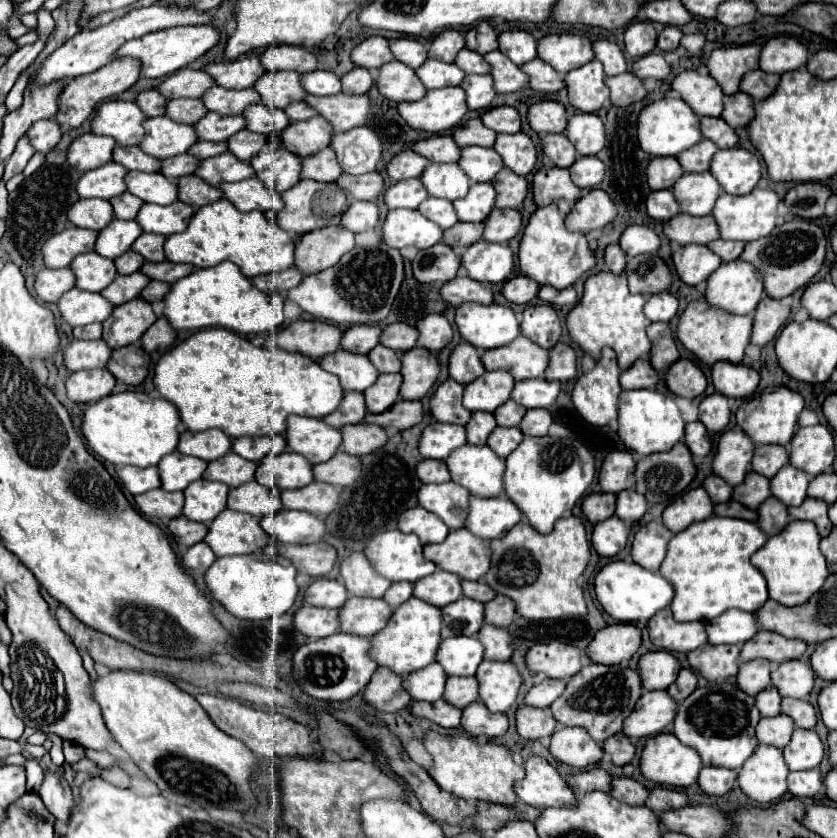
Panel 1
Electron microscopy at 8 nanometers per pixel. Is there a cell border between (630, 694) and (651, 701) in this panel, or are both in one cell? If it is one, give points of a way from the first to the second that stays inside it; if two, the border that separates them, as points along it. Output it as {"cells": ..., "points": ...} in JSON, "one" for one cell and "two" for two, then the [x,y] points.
{"cells":"two","points":[[622,732],[624,720],[633,712],[638,700],[642,697],[643,691]]}

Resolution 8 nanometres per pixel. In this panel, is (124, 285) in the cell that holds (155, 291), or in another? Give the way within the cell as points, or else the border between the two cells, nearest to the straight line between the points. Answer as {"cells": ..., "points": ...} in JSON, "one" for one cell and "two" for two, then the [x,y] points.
{"cells":"two","points":[[141,297],[142,290],[146,288],[146,286],[151,282],[151,280]]}

